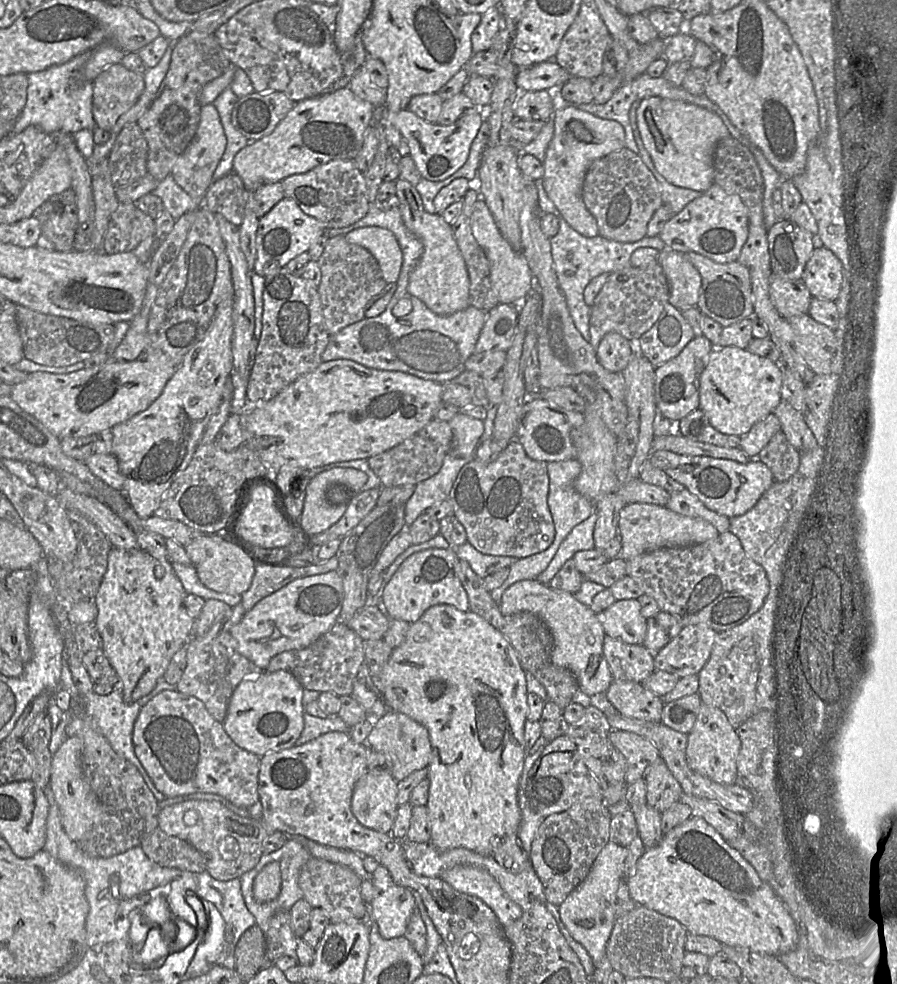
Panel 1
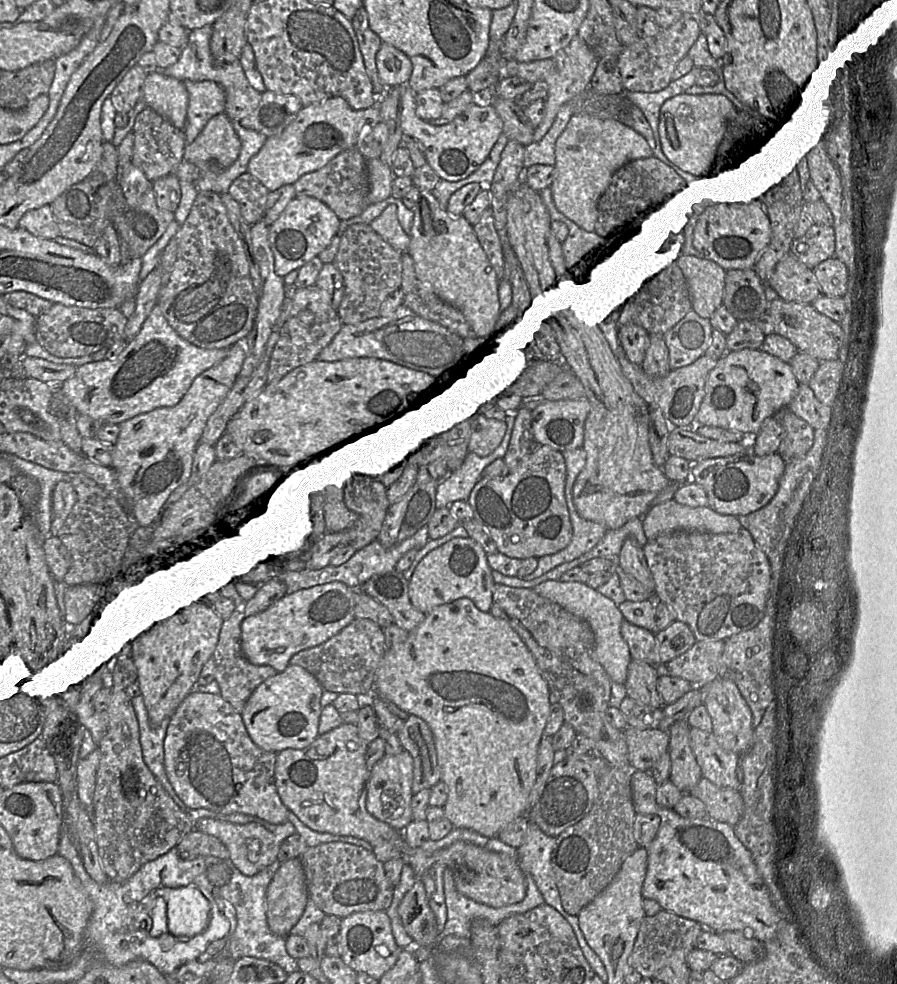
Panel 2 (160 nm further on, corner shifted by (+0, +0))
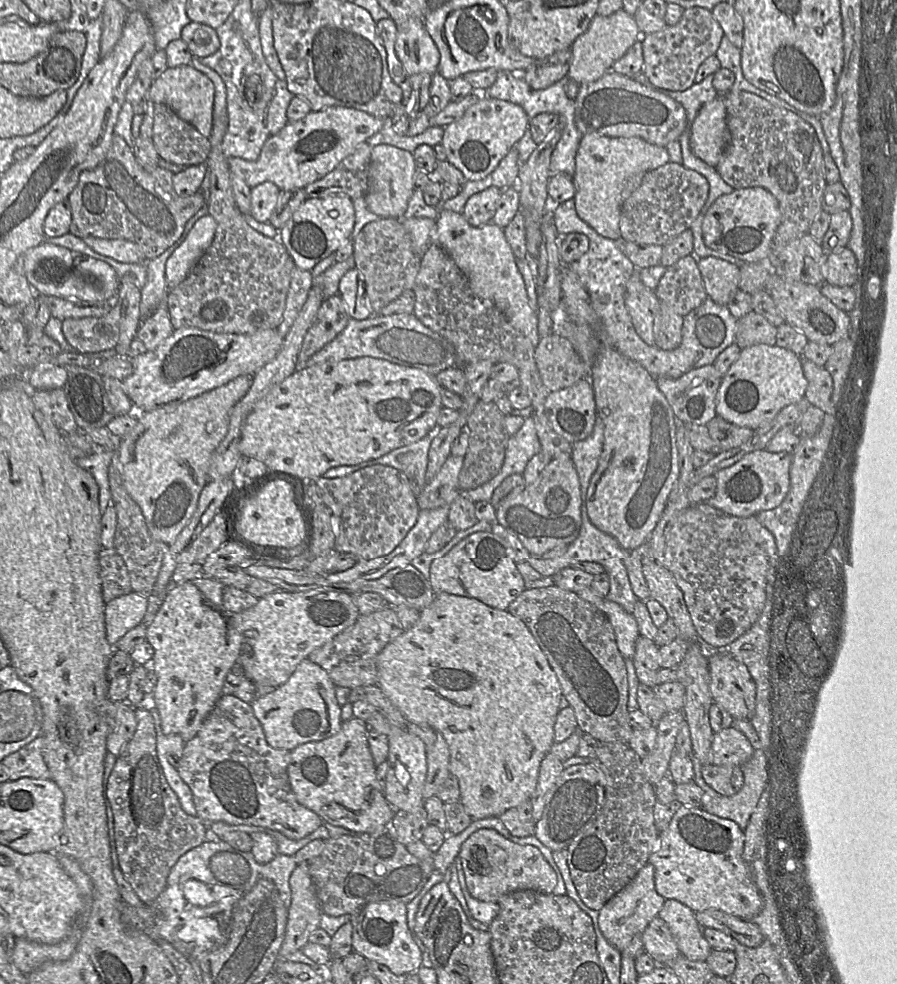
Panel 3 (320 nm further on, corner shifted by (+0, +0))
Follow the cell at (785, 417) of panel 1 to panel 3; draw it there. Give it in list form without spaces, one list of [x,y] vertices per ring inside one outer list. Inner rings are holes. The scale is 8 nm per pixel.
[[[802,358],[803,372],[808,381],[805,399],[824,413],[834,415],[835,407],[831,401],[833,379],[824,366]]]

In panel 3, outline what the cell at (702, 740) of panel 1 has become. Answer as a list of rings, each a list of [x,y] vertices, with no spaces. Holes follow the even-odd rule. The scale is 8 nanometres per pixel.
[[[725,651],[709,654],[709,690],[714,704],[733,718],[749,719],[755,707],[756,686],[747,667]]]

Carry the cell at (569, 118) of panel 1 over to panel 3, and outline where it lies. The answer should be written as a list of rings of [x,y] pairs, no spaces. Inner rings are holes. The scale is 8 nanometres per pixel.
[[[595,133],[584,134],[576,153],[576,168],[572,177],[576,189],[573,200],[578,216],[600,235],[610,239],[621,238],[620,216],[623,202],[639,186],[645,173],[669,161],[669,153],[665,147],[651,144],[638,137],[616,138]]]

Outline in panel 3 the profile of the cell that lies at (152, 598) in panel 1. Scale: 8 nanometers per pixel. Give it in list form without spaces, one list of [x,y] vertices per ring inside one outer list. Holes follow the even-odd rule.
[[[184,582],[170,584],[154,619],[146,627],[145,640],[154,650],[149,669],[156,675],[152,696],[162,732],[165,735],[180,735],[186,742],[197,734],[205,718],[224,694],[227,674],[237,664],[242,651],[242,636],[233,627],[231,614],[207,600],[194,582]]]

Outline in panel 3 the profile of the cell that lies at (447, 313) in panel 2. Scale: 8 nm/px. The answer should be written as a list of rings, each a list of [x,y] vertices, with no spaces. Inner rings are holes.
[[[432,243],[421,257],[420,268],[412,290],[415,292],[414,315],[424,325],[443,336],[454,345],[459,356],[459,366],[462,367],[467,364],[488,360],[493,364],[507,362],[514,365],[519,370],[519,384],[527,392],[529,398],[531,399],[531,417],[534,420],[538,439],[541,445],[540,451],[531,458],[526,465],[525,470],[521,474],[525,480],[525,486],[534,484],[544,468],[552,460],[551,449],[554,447],[554,444],[552,443],[553,429],[545,411],[545,401],[551,392],[543,384],[536,366],[534,357],[535,346],[529,338],[524,336],[510,324],[505,314],[493,303],[485,301],[473,294],[465,274],[460,270],[445,250],[436,243]]]

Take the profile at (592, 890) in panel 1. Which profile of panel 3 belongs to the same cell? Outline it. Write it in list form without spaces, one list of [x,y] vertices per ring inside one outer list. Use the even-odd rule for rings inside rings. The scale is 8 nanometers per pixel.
[[[647,863],[636,876],[617,894],[615,894],[599,911],[597,928],[605,939],[621,954],[636,957],[643,951],[642,936],[650,922],[658,916],[665,898],[660,896],[654,884],[654,867]]]

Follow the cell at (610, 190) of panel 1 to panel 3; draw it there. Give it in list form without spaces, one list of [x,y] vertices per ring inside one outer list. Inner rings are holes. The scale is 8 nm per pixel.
[[[669,161],[648,171],[639,186],[622,204],[621,238],[639,244],[664,246],[683,231],[690,229],[705,204],[708,193],[709,184],[706,178],[682,164]]]

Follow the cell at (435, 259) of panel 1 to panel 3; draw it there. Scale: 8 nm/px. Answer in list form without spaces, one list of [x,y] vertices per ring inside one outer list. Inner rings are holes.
[[[439,207],[435,220],[433,243],[440,245],[465,274],[473,294],[493,303],[505,314],[510,324],[536,346],[541,338],[538,311],[530,305],[523,276],[503,228],[494,223],[473,226],[462,214],[442,207]]]

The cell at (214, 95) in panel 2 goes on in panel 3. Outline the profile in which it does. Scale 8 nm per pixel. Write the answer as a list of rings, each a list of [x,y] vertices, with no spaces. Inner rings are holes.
[[[194,58],[191,65],[207,75],[215,87],[212,131],[208,137],[212,147],[206,162],[210,175],[206,206],[217,227],[211,245],[188,276],[169,290],[165,306],[175,329],[252,334],[277,328],[285,310],[291,272],[297,267],[279,238],[269,238],[254,230],[238,210],[231,187],[228,158],[221,147],[228,129],[226,86],[219,74],[203,65],[200,58]]]

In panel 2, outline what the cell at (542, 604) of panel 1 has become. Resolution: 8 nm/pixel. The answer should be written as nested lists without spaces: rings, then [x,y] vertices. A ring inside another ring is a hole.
[[[549,580],[535,586],[533,590],[536,594],[557,603],[589,624],[594,634],[592,658],[604,668],[612,683],[623,684],[632,659],[628,645],[621,635],[621,625],[624,619],[618,605],[585,583]]]

